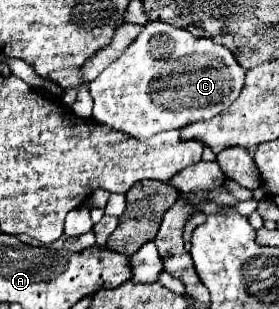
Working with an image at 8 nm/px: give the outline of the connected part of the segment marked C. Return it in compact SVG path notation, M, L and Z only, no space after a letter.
M147 22L127 50L89 82L95 100L93 120L145 142L165 130L181 130L221 114L239 96L243 78L245 70L235 56L211 38L197 38L163 22Z

